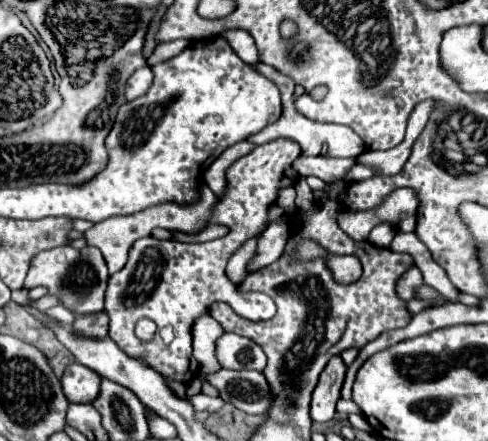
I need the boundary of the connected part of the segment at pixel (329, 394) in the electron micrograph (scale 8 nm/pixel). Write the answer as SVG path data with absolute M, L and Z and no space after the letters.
M333 356L327 362L325 370L321 372L317 388L313 390L311 418L315 422L327 422L333 418L343 380L345 380L345 364L343 364L341 356Z

